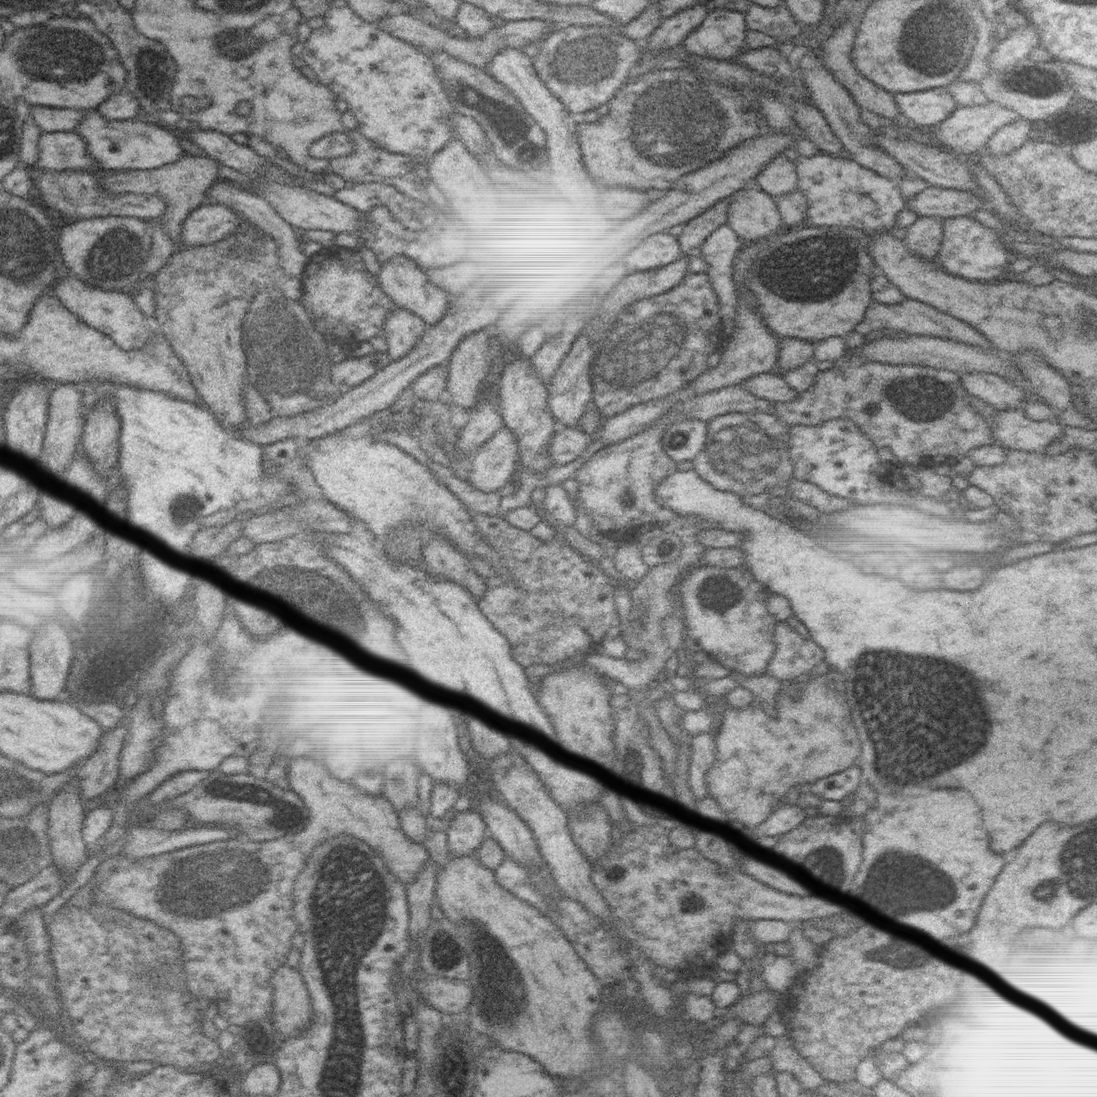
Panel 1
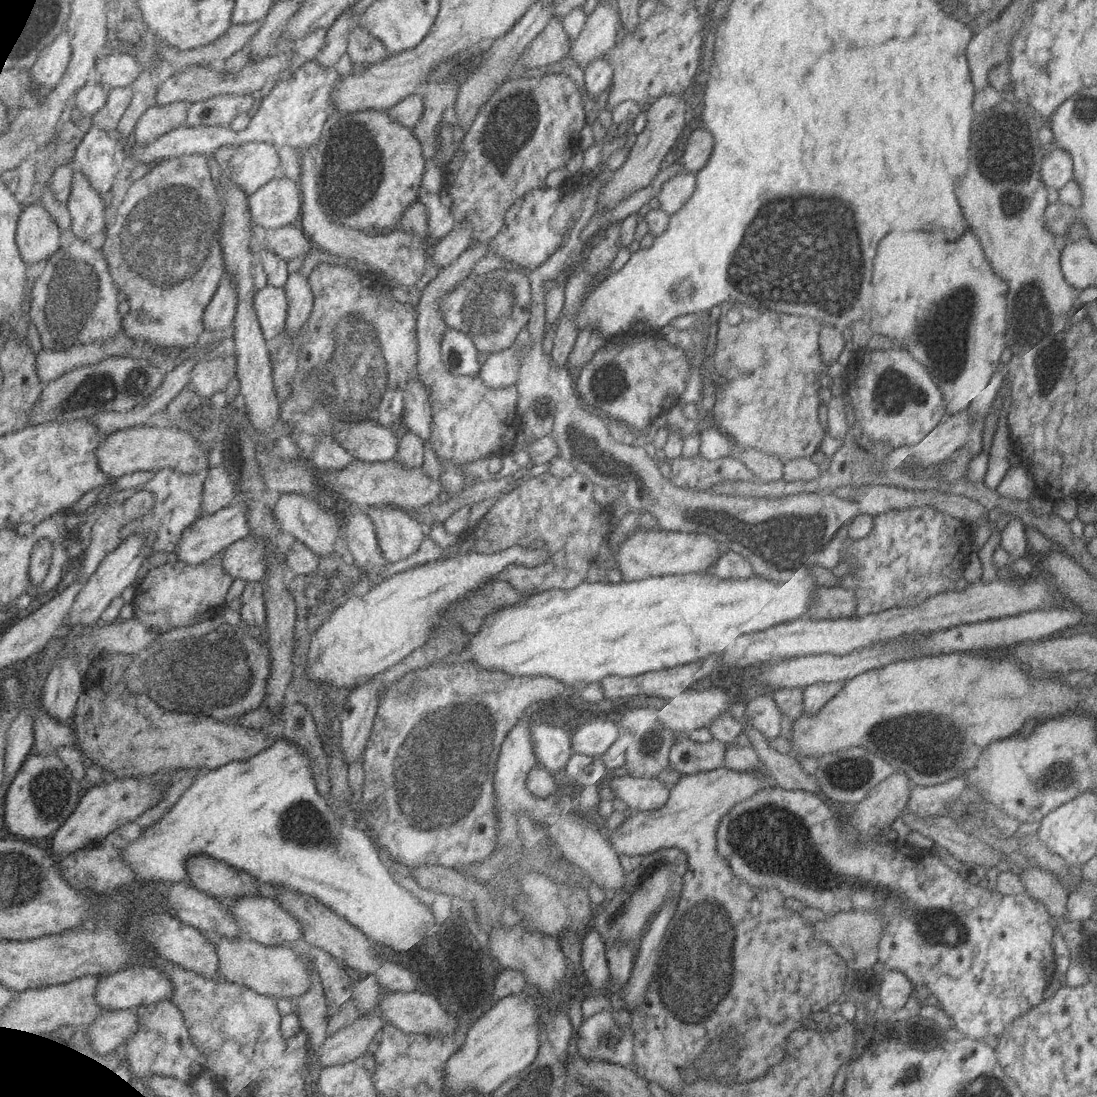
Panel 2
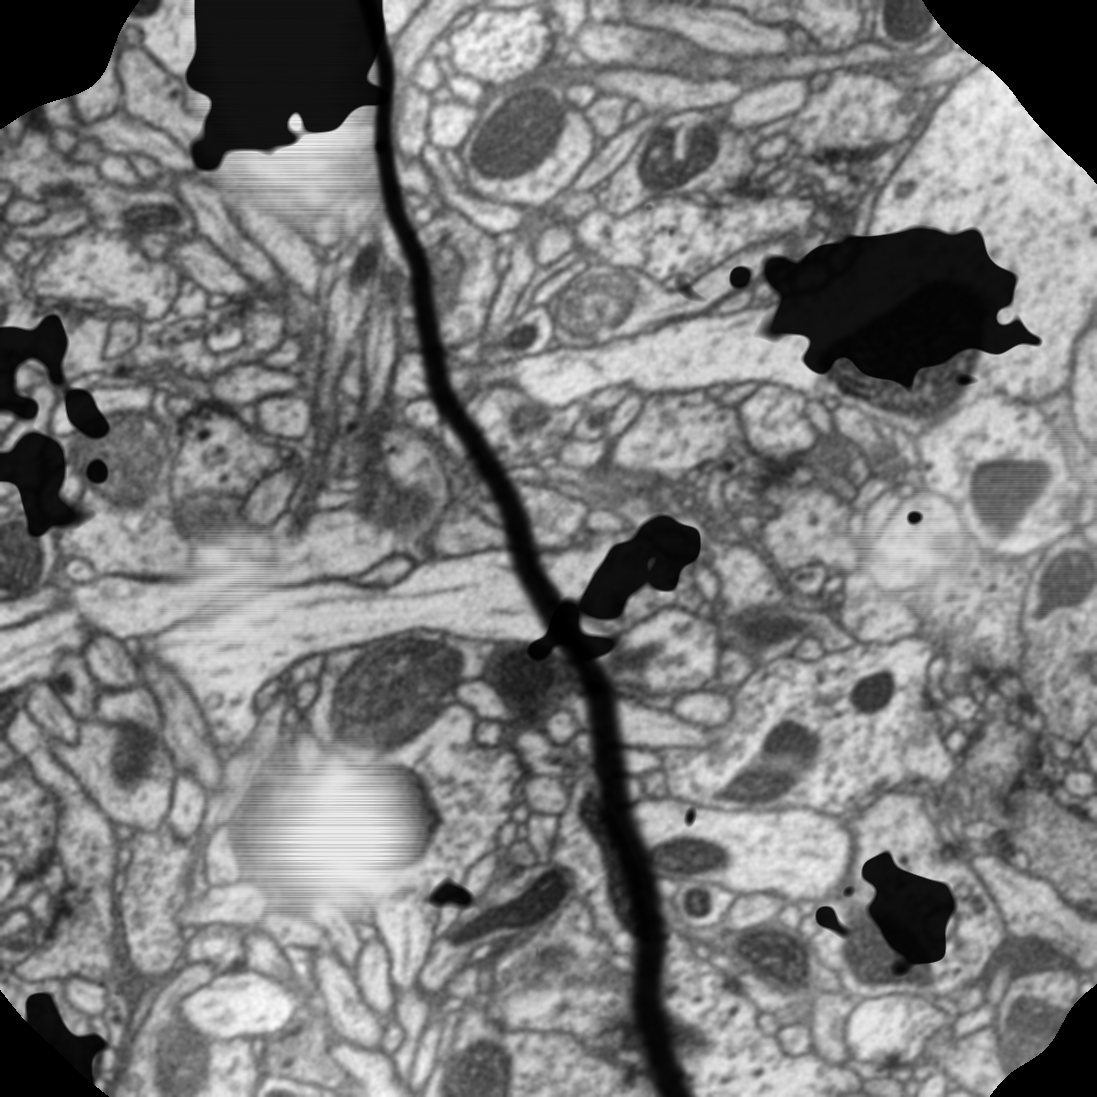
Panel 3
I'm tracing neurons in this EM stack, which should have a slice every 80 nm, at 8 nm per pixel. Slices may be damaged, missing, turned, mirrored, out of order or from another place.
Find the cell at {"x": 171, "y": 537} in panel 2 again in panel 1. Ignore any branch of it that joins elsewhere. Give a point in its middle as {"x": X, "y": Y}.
{"x": 219, "y": 2}

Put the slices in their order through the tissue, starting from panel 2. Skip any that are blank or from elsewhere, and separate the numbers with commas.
2, 1, 3

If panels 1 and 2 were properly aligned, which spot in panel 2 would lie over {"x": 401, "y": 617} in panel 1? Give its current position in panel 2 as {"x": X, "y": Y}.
{"x": 490, "y": 667}

